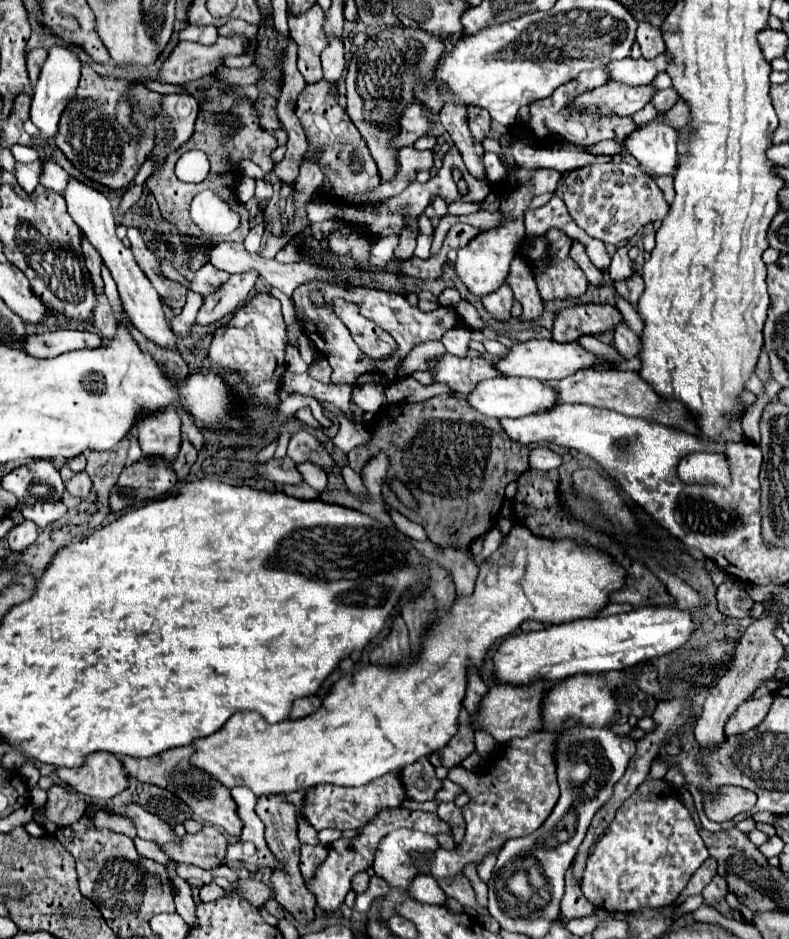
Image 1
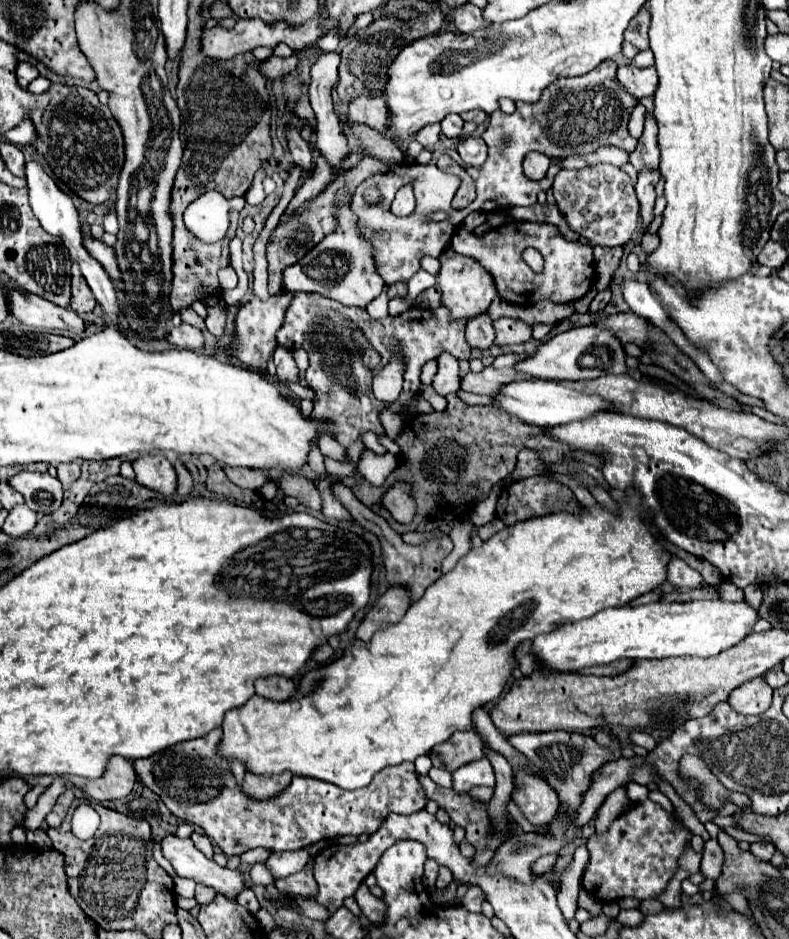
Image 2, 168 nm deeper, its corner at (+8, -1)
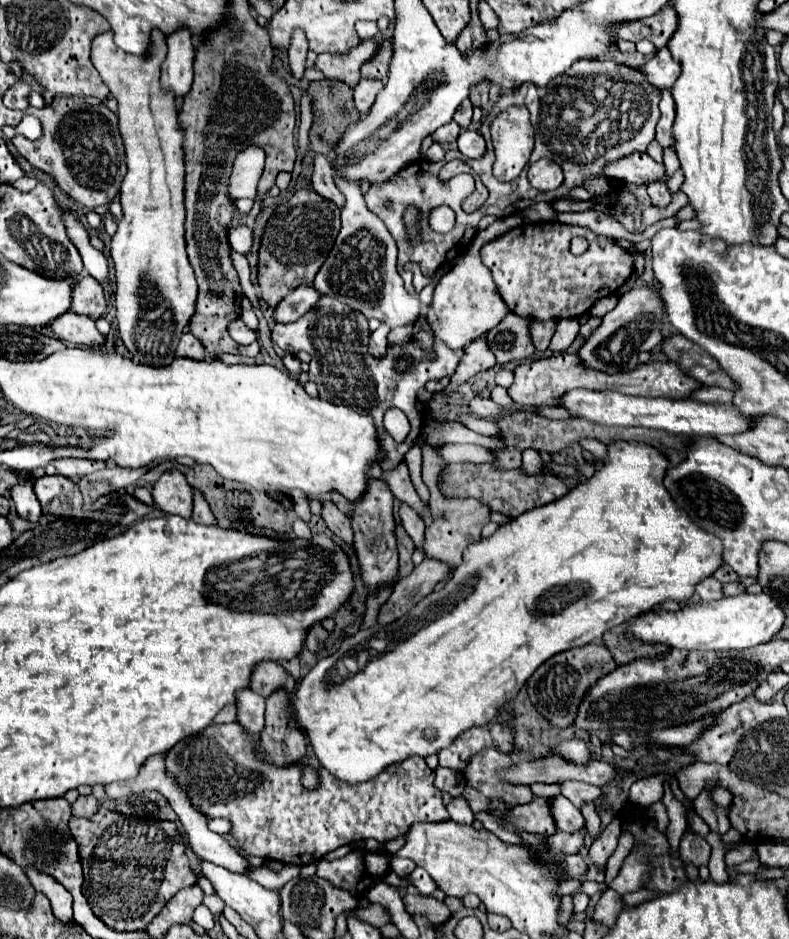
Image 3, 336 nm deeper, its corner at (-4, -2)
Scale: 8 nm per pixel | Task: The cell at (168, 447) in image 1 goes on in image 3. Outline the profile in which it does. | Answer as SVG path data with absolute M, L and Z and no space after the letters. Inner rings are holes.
M180 470L164 472L152 486L152 496L164 514L176 514L182 518L192 516L192 488Z

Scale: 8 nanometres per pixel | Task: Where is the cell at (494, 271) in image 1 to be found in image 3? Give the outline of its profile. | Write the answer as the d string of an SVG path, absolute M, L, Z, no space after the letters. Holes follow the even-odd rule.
M470 246L470 250L458 260L458 264L442 276L442 280L436 284L434 300L426 314L434 336L440 338L452 350L464 348L478 336L484 336L486 332L496 328L502 322L502 318L510 312L496 290L490 270L484 268L484 264L480 262L478 250L478 246Z

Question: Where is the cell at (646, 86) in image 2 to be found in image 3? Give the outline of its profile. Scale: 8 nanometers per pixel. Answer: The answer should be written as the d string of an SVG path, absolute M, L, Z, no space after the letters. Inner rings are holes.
M668 46L662 48L662 50L658 50L658 54L644 64L644 76L646 76L656 88L660 88L660 90L674 86L674 82L676 82L676 78L680 76L680 72L682 72L682 66L680 66L680 62L670 54Z

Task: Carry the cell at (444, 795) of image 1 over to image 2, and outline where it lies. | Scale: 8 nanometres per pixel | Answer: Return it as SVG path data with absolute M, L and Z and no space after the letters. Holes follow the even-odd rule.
M486 757L472 761L468 765L462 765L458 771L452 773L452 789L456 793L468 793L472 787L494 787L494 769Z

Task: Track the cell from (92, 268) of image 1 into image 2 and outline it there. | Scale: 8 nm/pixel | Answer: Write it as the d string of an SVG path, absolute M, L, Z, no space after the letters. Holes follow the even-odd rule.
M74 261L72 265L72 305L70 309L74 309L76 313L88 313L96 307L96 299L84 279L84 275L80 273L80 265Z

